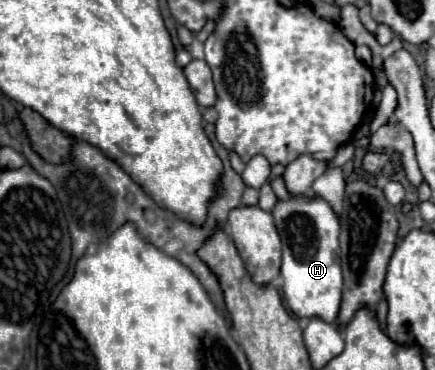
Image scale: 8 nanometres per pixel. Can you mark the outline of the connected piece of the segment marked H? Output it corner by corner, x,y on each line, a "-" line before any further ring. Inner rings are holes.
290,196
286,202
278,202
272,210
278,234
282,238
282,290
288,308
298,318
320,316
328,324
336,322
342,300
342,268
338,234
340,222
324,198
308,200
304,196

